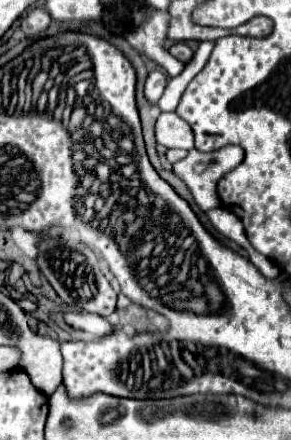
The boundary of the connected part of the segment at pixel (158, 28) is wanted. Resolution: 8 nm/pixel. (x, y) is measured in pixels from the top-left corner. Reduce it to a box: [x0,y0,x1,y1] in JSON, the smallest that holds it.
[125,12,183,78]

